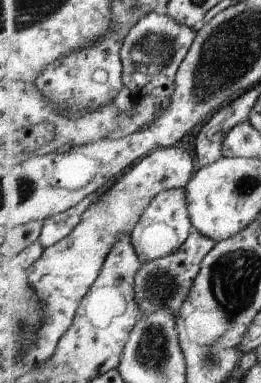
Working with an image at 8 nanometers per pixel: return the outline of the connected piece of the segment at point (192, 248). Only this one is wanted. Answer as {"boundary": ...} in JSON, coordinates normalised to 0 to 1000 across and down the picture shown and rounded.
{"boundary":[[[743,598],[716,634],[705,637],[701,648],[690,648],[686,658],[667,658],[644,671],[586,684],[548,687],[517,723],[517,783],[540,807],[544,825],[536,830],[559,817],[586,820],[632,807],[655,812],[674,836],[705,789],[732,770],[732,755],[778,697],[782,674],[797,671],[828,637],[812,621],[797,621]]]}

